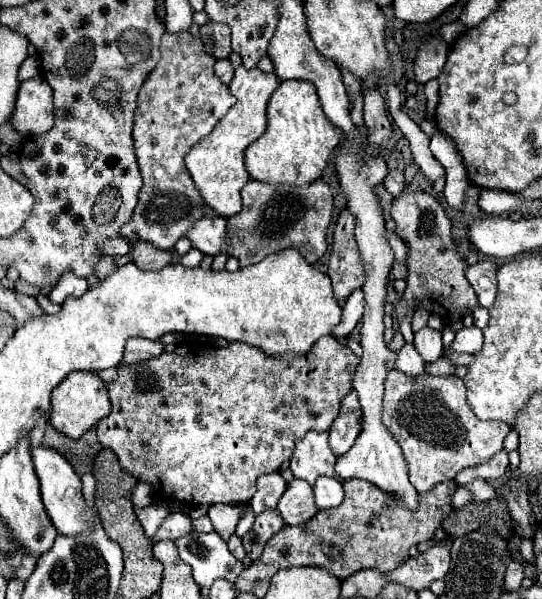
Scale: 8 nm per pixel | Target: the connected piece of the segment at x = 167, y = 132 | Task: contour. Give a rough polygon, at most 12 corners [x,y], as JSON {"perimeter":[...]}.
{"perimeter":[[191,32],[163,34],[133,120],[119,236],[173,250],[203,216],[183,154],[235,102]]}

